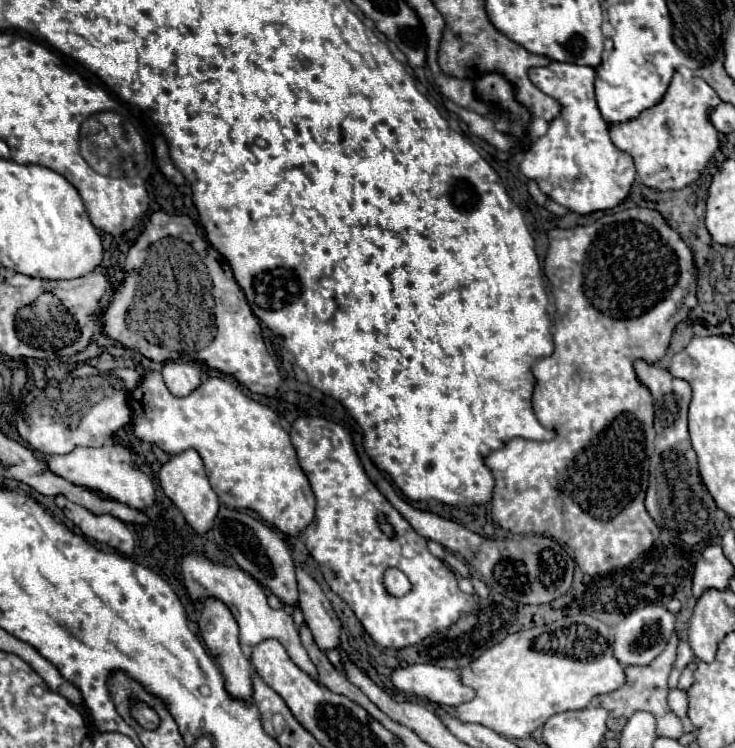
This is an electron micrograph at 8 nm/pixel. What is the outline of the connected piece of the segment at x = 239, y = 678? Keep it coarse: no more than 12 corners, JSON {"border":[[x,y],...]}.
{"border":[[208,599],[200,633],[226,693],[250,703],[252,665],[226,605]]}

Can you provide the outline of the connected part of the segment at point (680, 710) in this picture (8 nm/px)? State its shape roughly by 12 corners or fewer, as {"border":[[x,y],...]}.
{"border":[[670,689],[668,705],[684,721],[684,729],[692,731],[686,717],[686,691]]}

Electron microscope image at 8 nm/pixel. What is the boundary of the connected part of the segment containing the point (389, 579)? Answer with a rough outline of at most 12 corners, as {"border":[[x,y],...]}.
{"border":[[400,569],[384,573],[388,595],[402,597],[410,581]]}

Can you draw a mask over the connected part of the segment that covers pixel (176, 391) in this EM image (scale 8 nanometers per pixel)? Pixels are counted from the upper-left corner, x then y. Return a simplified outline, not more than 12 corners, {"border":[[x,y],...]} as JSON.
{"border":[[164,363],[162,377],[174,397],[202,383],[194,363]]}

